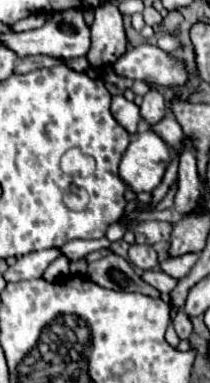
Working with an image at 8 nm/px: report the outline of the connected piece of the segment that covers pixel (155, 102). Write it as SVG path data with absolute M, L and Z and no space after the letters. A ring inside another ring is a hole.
M151 89L145 97L143 97L143 103L139 105L139 113L141 117L149 123L149 125L155 125L163 119L165 115L165 101L163 101L163 95L157 91L157 89Z

